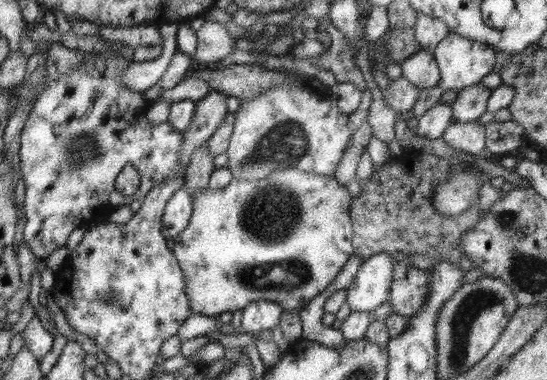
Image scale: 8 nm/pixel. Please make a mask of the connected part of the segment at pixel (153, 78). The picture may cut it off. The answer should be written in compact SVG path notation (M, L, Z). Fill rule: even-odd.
M173 42L167 44L165 54L145 62L133 61L120 76L120 84L135 92L143 92L159 82L160 76L166 73L173 56Z

